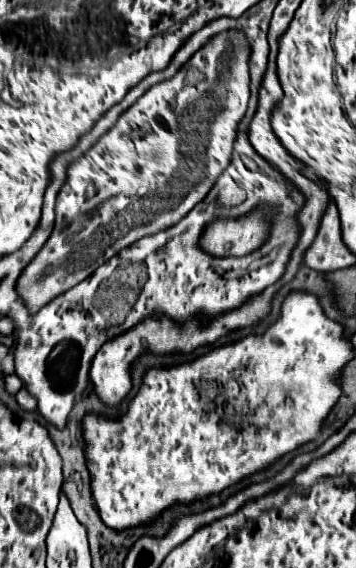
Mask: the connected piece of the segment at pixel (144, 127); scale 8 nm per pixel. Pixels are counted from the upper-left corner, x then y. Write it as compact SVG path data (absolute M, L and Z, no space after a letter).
M225 32L225 36L217 36L217 40L213 40L213 44L205 44L191 60L189 64L185 64L185 68L181 68L181 72L177 72L177 76L173 76L173 80L165 80L165 84L155 84L153 88L149 88L149 92L145 92L145 96L141 96L129 110L125 110L125 116L121 116L121 120L117 120L117 124L77 162L73 162L67 170L67 182L61 188L59 196L57 196L57 222L53 228L51 238L47 240L47 244L43 246L43 250L33 258L33 262L25 268L25 272L19 278L17 290L23 296L23 300L27 300L27 306L31 312L37 312L41 306L45 306L51 298L63 294L65 290L73 288L75 284L79 284L81 280L85 280L87 276L91 276L105 260L109 260L111 256L119 254L123 248L131 246L133 242L137 242L139 238L165 230L169 226L173 226L177 220L181 220L181 216L185 216L195 204L199 204L209 190L213 188L215 180L221 176L221 172L229 166L231 160L231 152L233 152L233 142L237 136L237 124L241 122L245 110L247 110L247 102L249 102L249 46L245 44L245 36L241 32Z

